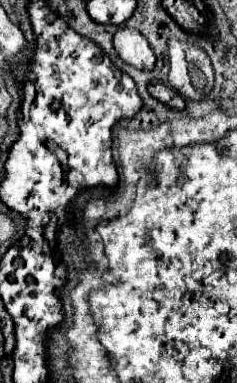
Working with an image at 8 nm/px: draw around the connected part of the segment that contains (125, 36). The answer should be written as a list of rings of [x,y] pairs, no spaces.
[[[123,25],[113,35],[113,43],[115,43],[119,57],[125,63],[129,63],[137,69],[143,69],[143,71],[153,69],[155,55],[153,55],[153,51],[151,51],[151,47],[149,47],[149,43],[141,31],[135,31],[135,29],[129,29]]]

